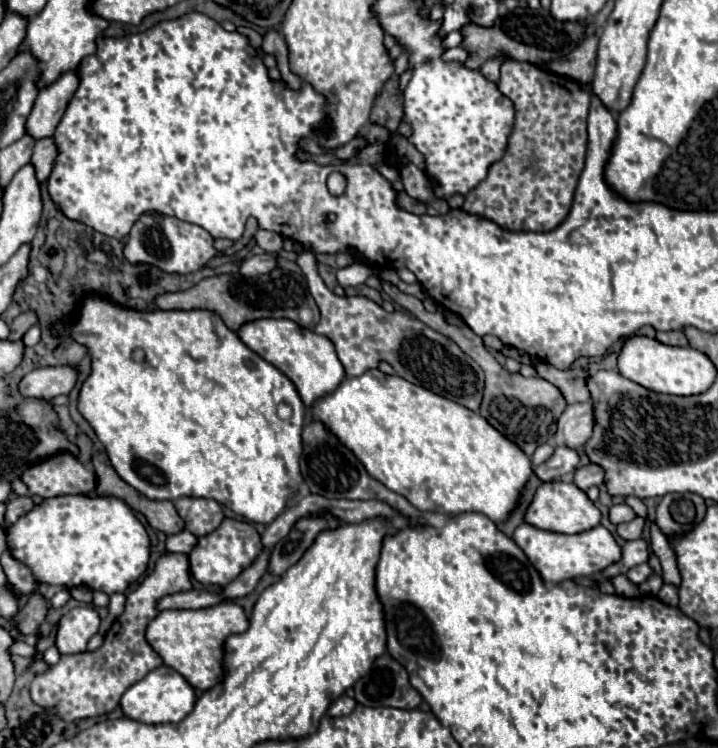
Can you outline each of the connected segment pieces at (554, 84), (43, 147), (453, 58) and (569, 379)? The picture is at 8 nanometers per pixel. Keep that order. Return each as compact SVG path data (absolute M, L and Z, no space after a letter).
M506 60L500 68L498 90L514 104L514 128L508 136L504 156L494 162L488 176L466 194L464 210L492 218L506 230L532 230L546 232L556 228L570 212L574 190L584 168L586 154L586 118L590 112L590 92L572 78L542 70L530 62Z
M46 138L46 140L38 140L36 144L34 144L34 152L32 152L32 160L30 160L30 164L34 166L34 170L36 170L36 180L40 182L40 184L44 184L44 178L46 178L46 174L44 174L44 170L48 168L52 168L52 160L56 158L56 146L54 146L54 142L52 142L52 138Z
M458 46L458 48L448 48L448 50L442 54L442 60L444 60L444 62L462 62L466 56L468 56L466 50Z
M536 362L534 370L538 372L540 378L554 384L568 404L588 402L588 388L584 386L584 374L588 374L586 370L562 372L562 370L558 370L558 368L554 368L552 364L546 364L546 362Z

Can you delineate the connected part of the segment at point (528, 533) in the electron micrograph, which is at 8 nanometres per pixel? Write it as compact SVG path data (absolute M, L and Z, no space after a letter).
M520 524L514 530L512 538L524 550L524 554L528 556L532 566L540 572L542 580L550 582L550 584L574 580L578 576L594 576L594 574L602 572L606 566L610 566L612 562L620 560L620 546L616 544L614 536L604 526L596 526L586 532L568 536L568 534L540 530L530 524Z

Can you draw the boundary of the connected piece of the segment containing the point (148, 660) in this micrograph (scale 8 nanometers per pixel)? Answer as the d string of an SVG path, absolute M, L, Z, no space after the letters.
M164 554L156 560L152 574L148 574L138 588L128 592L126 596L126 608L122 616L116 618L112 628L106 632L104 644L88 654L72 654L62 656L58 664L50 666L46 674L36 676L30 694L32 700L40 706L54 706L56 712L62 718L68 718L70 722L92 718L100 714L112 712L122 694L142 680L148 672L162 666L160 656L150 648L150 644L144 638L144 630L148 622L158 614L156 602L164 594L174 594L180 590L190 590L190 570L188 570L188 556L186 554Z

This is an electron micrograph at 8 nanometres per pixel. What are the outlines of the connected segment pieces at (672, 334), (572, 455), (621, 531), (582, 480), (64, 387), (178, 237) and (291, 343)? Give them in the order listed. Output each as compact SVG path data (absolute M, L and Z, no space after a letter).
M668 330L668 332L656 332L656 340L672 346L688 346L688 340L682 330Z
M558 446L558 448L554 450L554 454L552 454L546 462L542 462L540 466L536 466L536 468L532 468L532 470L534 470L534 474L536 474L542 482L550 482L550 480L560 478L562 474L574 472L576 466L578 466L578 452Z
M638 516L638 518L634 518L632 522L620 524L616 532L618 532L618 536L620 536L622 540L626 540L626 542L630 542L630 540L638 540L638 538L640 538L640 534L642 534L644 524L646 524L646 520Z
M596 464L582 466L574 472L574 484L580 490L588 490L590 486L600 486L602 482L604 482L604 470L600 470L600 466Z
M56 366L56 368L38 368L26 374L20 380L20 394L28 398L44 398L52 400L54 396L68 394L74 388L76 370L72 366Z
M158 212L140 214L132 230L128 232L128 240L124 246L124 258L130 264L150 264L164 272L178 272L178 274L200 270L216 254L218 250L214 248L214 238L204 228Z
M286 318L252 320L238 328L238 336L250 350L254 350L258 356L262 356L266 362L276 366L282 374L286 374L294 382L306 406L310 406L314 400L322 398L324 394L332 392L346 376L344 366L340 366L340 360L336 358L332 342L326 336L302 328L292 320Z

